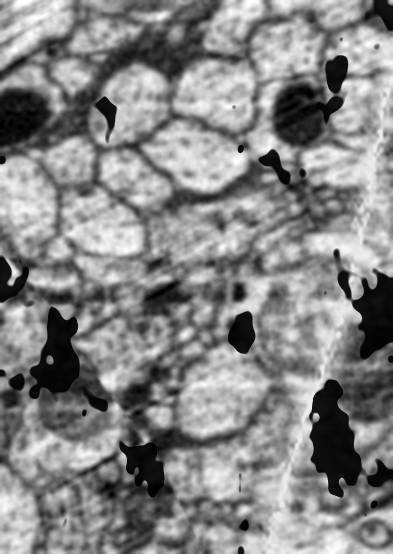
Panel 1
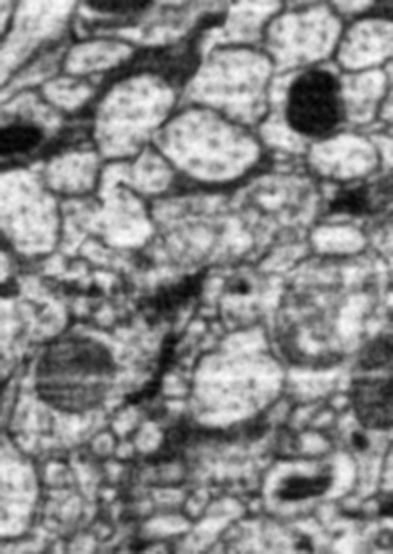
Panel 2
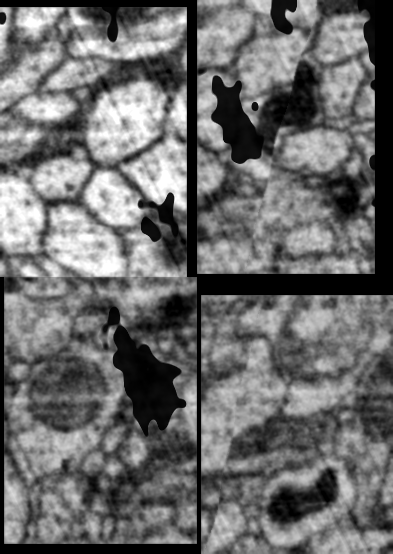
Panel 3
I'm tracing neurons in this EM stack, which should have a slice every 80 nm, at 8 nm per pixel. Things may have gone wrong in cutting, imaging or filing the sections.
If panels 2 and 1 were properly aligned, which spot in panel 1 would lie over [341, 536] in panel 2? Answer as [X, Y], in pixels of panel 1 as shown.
[328, 530]

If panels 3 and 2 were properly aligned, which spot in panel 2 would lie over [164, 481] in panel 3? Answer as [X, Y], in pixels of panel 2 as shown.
[171, 464]

